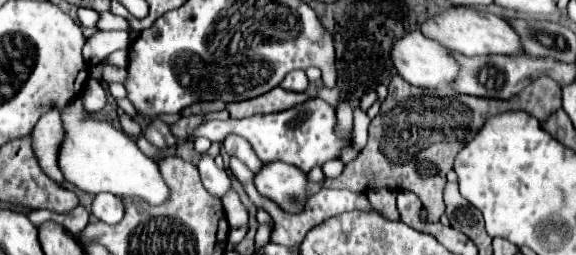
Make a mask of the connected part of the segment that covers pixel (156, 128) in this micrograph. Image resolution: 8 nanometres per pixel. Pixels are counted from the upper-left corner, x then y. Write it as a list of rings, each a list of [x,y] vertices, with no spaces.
[[[151,120],[149,126],[145,128],[143,136],[155,146],[173,146],[175,144],[173,134],[169,132],[169,126],[165,122],[161,122],[161,120]]]

